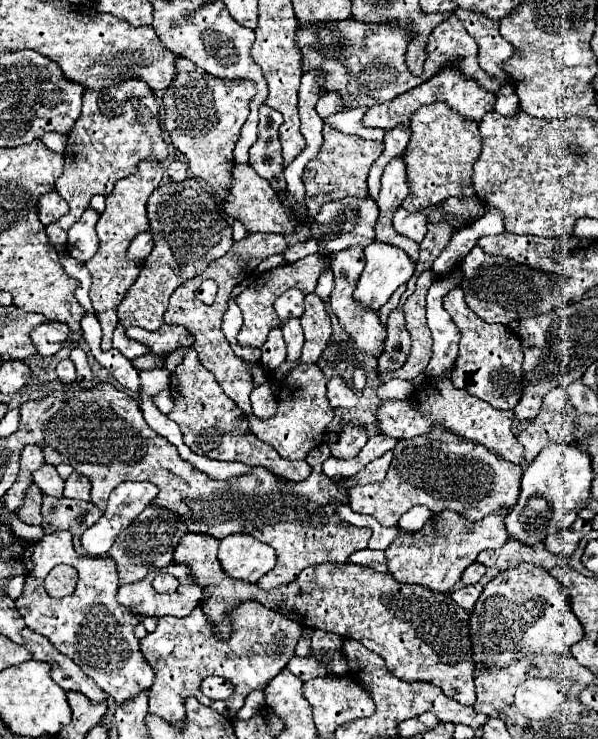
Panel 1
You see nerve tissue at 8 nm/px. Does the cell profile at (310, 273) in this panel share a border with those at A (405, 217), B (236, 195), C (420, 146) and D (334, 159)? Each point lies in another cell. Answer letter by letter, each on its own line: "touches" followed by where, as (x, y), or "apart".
A: apart
B: apart
C: apart
D: apart

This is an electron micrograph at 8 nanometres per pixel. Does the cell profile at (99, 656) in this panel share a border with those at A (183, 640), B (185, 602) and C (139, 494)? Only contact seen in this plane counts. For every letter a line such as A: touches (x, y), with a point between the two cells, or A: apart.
A: touches (148, 664)
B: touches (124, 605)
C: touches (95, 556)

